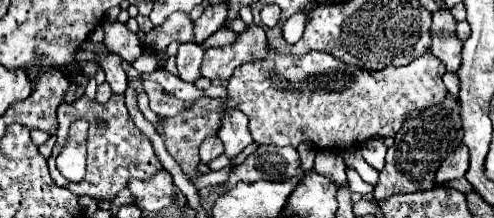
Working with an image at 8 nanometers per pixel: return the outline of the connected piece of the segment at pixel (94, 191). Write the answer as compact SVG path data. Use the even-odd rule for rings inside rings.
M112 95L104 105L98 101L90 101L88 97L80 97L80 101L76 101L76 105L60 105L57 109L57 119L57 140L54 151L48 159L48 167L50 167L52 181L60 187L70 187L70 191L76 195L88 195L98 201L112 201L116 197L116 193L122 191L130 179L148 179L148 177L154 177L162 169L162 163L154 155L154 147L152 147L150 139L144 133L140 133L138 127L134 125L134 121L130 119L122 95ZM78 117L86 117L90 121L90 133L87 138L86 177L80 183L70 183L56 169L54 159L66 141L70 123Z

